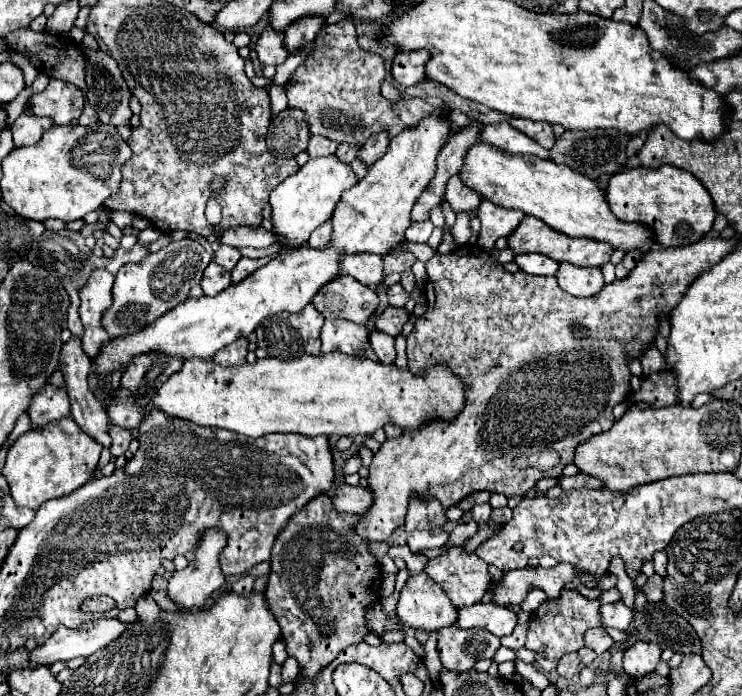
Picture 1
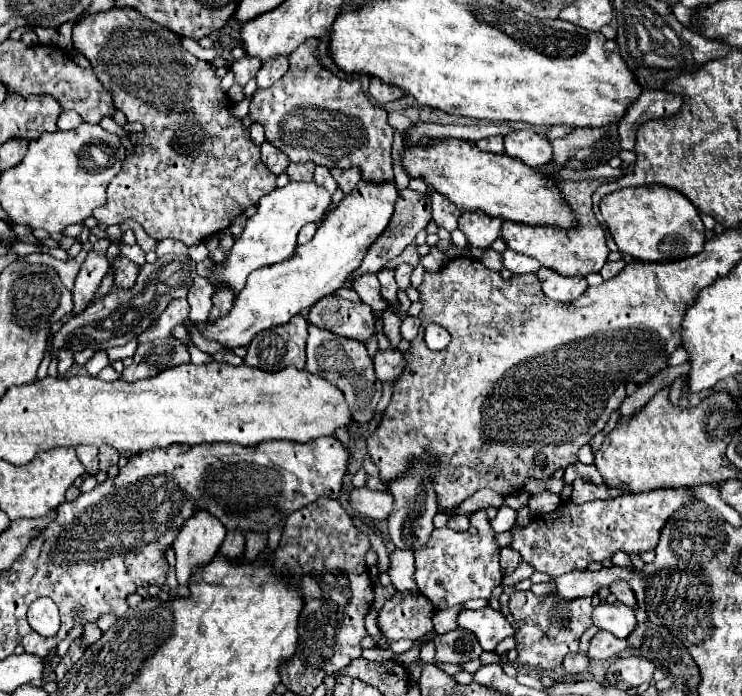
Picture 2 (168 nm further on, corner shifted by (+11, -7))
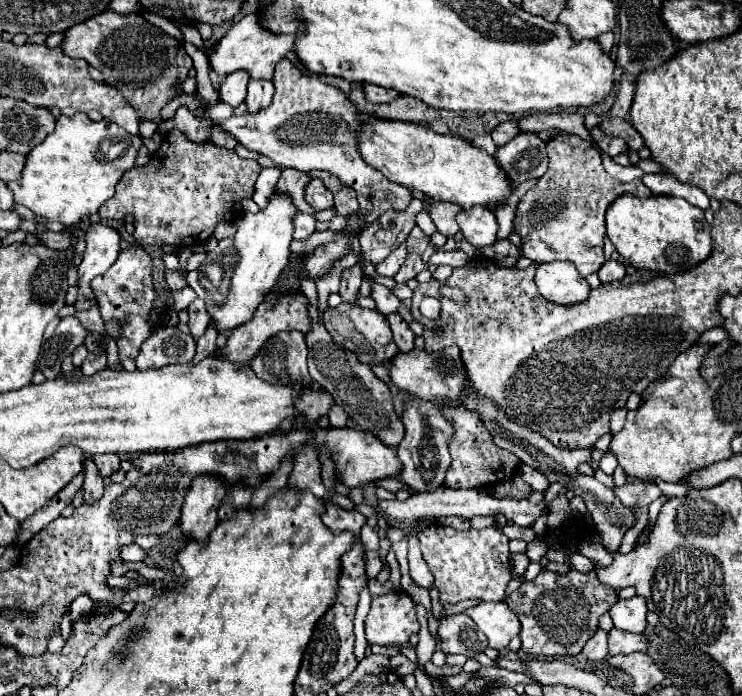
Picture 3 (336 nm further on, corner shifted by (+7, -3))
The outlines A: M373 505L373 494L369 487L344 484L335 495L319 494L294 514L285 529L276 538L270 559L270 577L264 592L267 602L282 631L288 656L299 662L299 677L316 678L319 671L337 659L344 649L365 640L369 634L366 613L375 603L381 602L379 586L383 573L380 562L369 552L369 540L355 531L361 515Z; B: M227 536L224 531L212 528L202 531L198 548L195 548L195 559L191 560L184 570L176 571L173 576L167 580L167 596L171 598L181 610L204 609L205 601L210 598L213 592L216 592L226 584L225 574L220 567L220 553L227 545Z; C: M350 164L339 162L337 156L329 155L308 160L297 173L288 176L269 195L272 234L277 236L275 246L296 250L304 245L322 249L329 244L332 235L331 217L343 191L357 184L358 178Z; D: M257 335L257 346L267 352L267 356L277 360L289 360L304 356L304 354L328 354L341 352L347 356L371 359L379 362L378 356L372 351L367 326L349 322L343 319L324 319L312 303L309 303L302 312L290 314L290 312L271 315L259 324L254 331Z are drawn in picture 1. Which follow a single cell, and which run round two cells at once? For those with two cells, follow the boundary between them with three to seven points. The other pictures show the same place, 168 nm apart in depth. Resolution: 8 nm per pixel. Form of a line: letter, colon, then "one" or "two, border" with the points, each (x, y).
A: two, border (332, 498), (331, 502), (336, 509), (360, 515)
B: one
C: two, border (329, 221), (321, 223), (309, 235), (307, 243)
D: two, border (324, 319), (319, 333), (320, 350), (322, 352)

